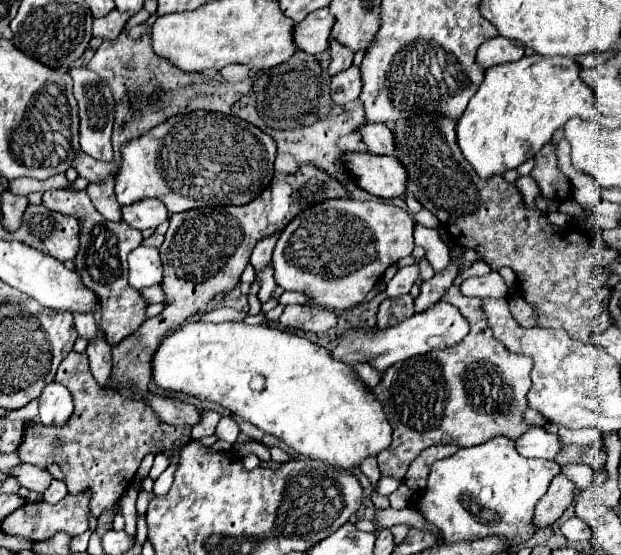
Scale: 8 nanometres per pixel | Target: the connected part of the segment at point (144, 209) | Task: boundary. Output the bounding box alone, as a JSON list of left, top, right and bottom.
[123,198,167,230]

